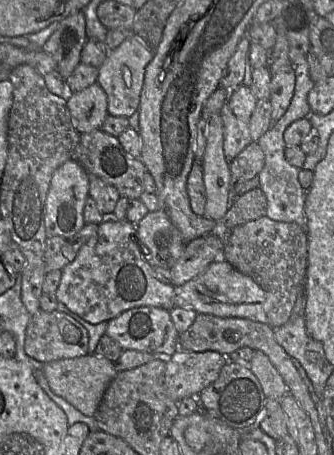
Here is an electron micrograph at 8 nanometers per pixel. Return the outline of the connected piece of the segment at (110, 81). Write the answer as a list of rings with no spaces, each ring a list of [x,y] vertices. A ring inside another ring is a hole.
[[[129,36],[116,49],[109,52],[99,66],[97,83],[107,95],[108,114],[129,118],[138,111],[145,70],[154,57],[154,50],[137,36]]]

